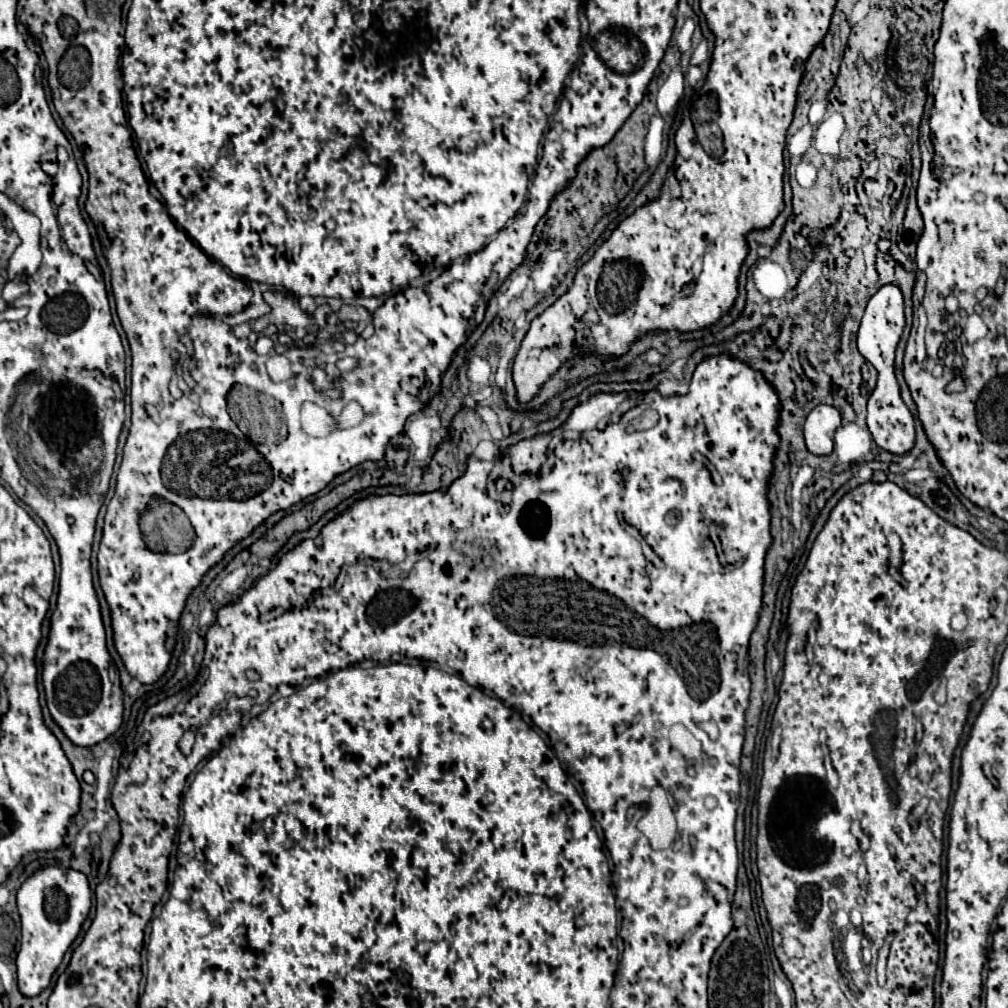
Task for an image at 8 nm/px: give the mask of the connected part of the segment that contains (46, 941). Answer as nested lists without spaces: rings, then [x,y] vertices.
[[[48,866],[32,874],[18,890],[18,912],[20,916],[20,952],[16,958],[18,966],[18,988],[24,996],[38,996],[52,980],[52,974],[62,964],[66,950],[78,938],[80,928],[90,912],[92,892],[82,872]]]

